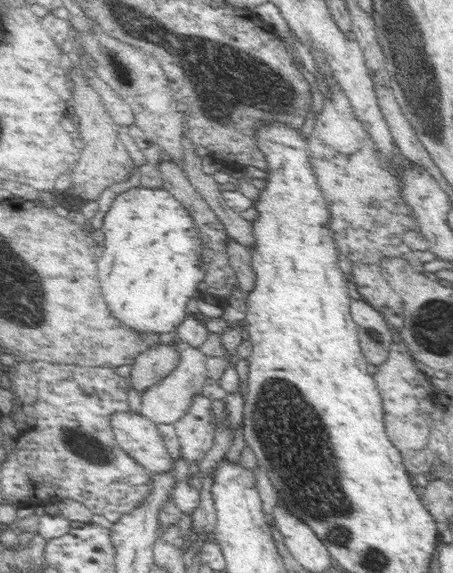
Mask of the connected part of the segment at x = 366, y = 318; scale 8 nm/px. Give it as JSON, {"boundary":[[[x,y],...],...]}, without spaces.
{"boundary":[[[351,299],[350,301],[351,317],[357,326],[368,328],[368,330],[378,330],[380,338],[378,341],[390,345],[395,340],[395,332],[384,319],[381,312],[370,306],[362,299]]]}

